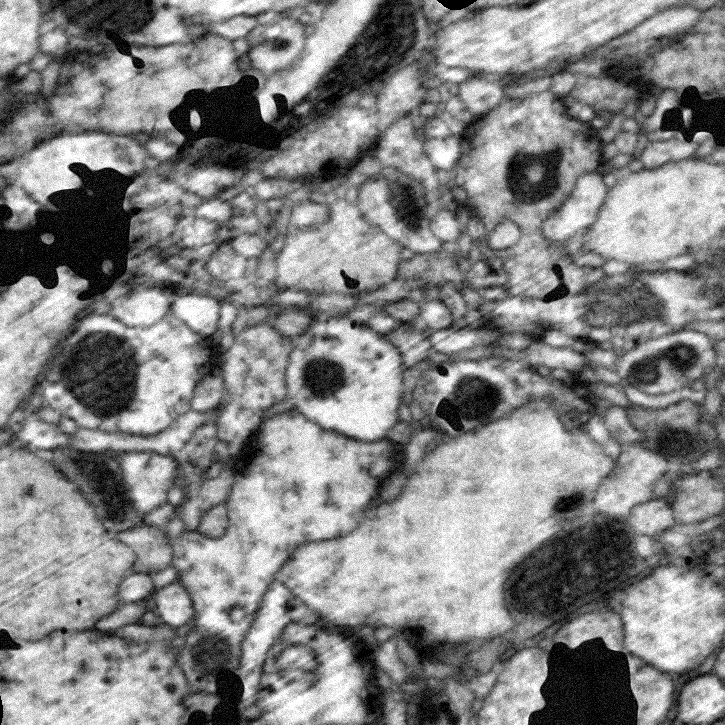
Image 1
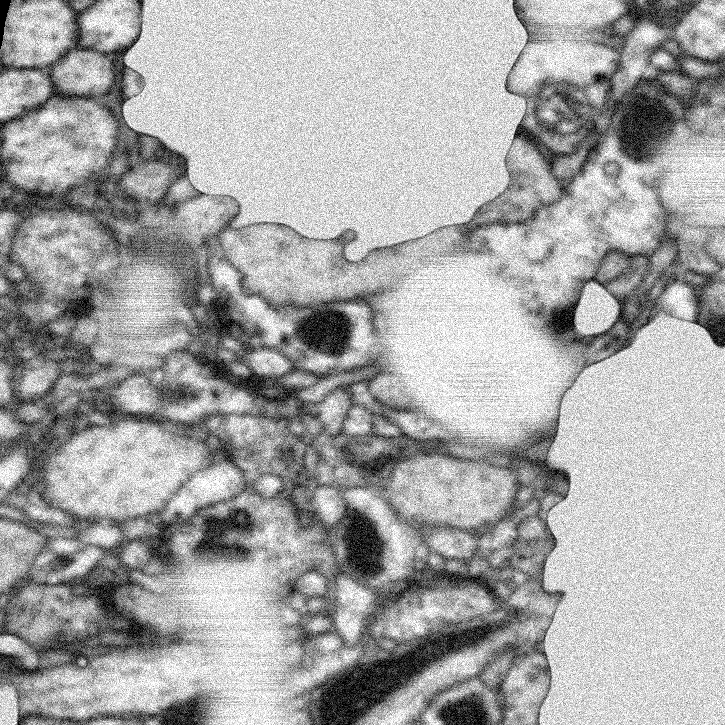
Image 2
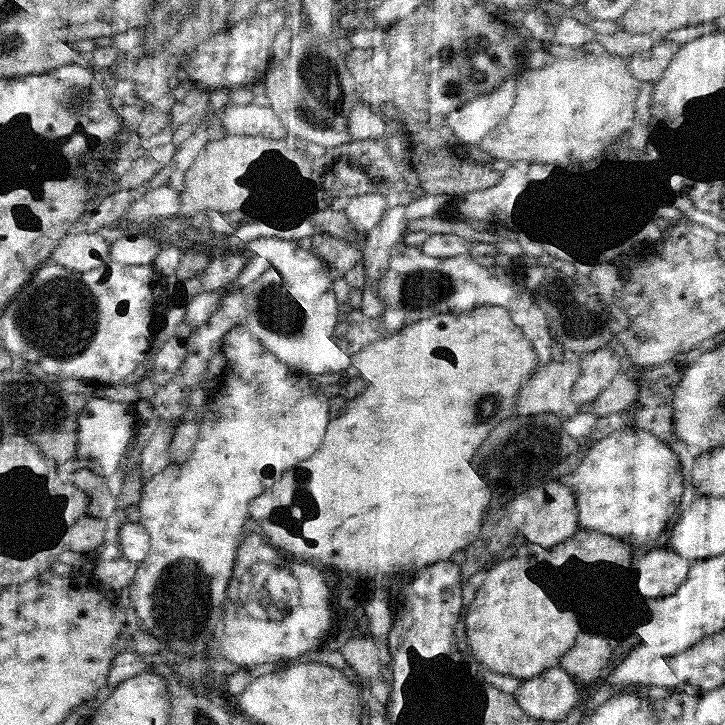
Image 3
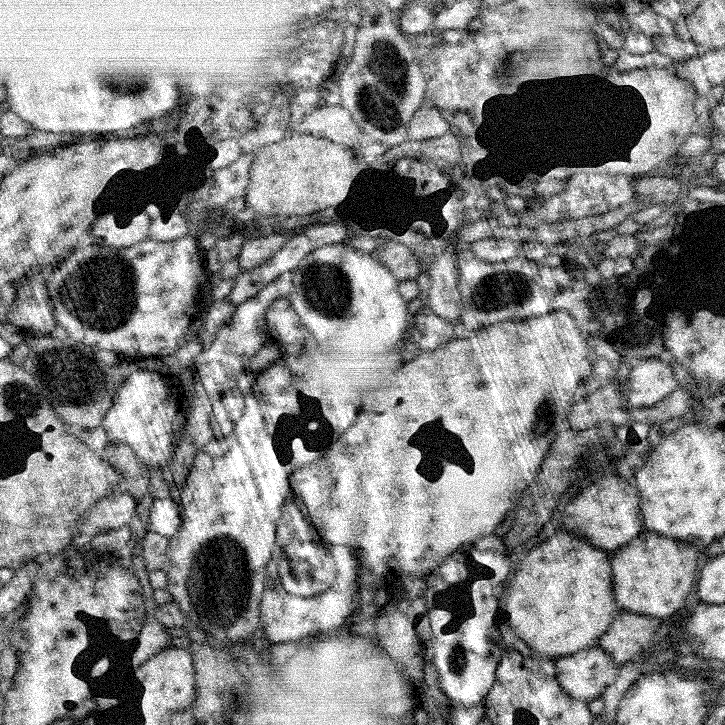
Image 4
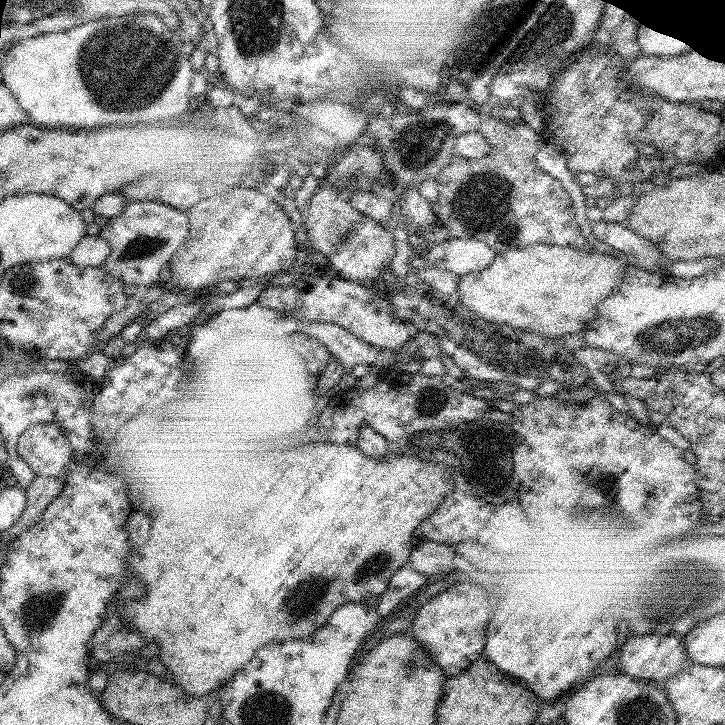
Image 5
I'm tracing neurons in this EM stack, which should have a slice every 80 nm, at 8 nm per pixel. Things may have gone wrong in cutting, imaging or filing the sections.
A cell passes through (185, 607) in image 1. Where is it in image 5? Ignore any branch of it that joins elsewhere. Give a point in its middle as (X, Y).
(1, 513)

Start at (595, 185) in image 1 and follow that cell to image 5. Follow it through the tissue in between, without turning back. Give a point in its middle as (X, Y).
(462, 256)

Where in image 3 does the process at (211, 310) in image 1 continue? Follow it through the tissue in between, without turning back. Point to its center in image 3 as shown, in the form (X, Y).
(133, 250)

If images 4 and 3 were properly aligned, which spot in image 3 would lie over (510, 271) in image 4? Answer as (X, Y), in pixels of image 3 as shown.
(444, 267)

